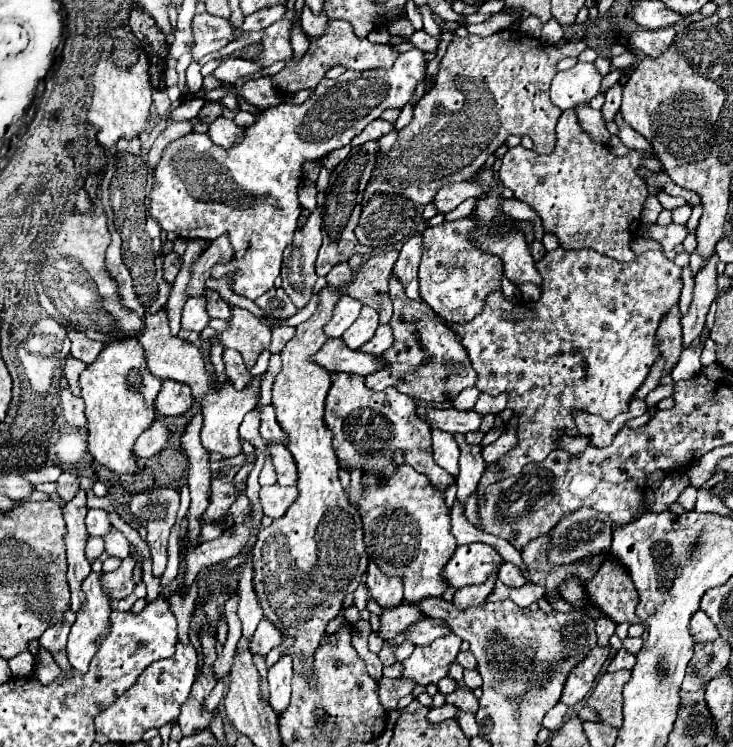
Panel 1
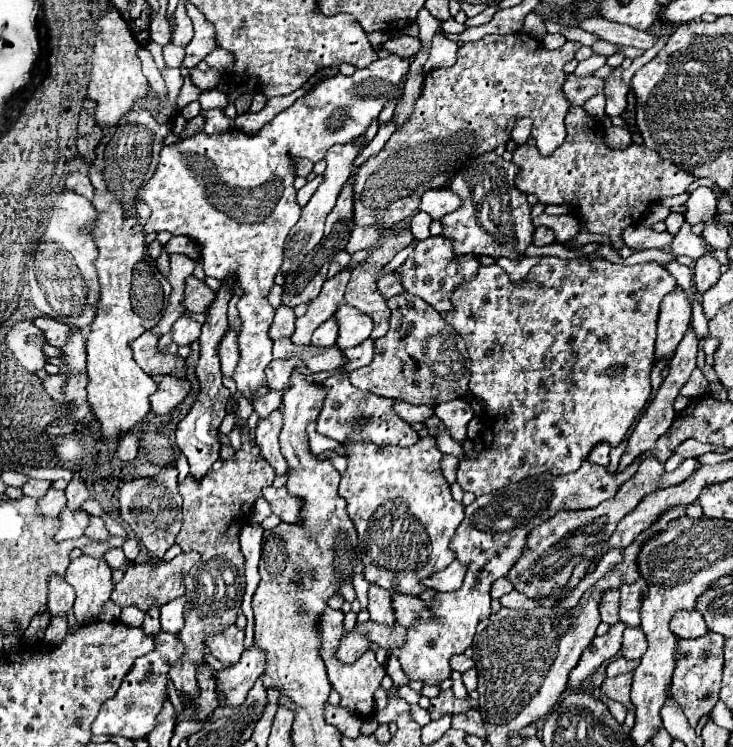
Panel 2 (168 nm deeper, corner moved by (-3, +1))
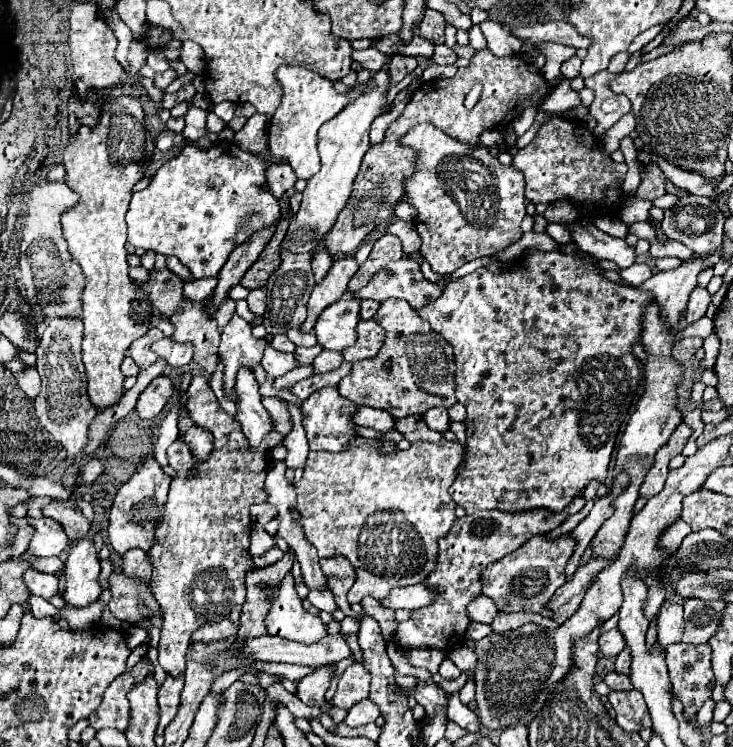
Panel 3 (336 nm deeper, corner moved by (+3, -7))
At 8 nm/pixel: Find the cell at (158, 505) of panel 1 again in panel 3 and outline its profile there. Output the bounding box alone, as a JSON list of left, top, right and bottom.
[109,459,171,553]

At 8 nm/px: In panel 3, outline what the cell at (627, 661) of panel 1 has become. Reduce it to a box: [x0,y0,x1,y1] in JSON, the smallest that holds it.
[603,671,633,691]

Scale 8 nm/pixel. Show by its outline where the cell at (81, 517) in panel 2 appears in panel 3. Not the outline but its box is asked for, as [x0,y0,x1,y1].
[29,517,69,557]

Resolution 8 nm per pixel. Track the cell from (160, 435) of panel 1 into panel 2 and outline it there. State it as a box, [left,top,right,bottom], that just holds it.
[117,431,139,461]

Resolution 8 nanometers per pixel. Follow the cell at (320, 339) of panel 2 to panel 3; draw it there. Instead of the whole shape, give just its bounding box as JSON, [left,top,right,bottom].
[295,345,321,365]

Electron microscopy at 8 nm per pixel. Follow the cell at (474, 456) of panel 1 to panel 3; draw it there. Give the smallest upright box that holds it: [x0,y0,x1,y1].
[423,407,449,431]

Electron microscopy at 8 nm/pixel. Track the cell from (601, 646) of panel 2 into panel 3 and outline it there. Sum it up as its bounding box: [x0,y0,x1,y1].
[599,627,625,655]

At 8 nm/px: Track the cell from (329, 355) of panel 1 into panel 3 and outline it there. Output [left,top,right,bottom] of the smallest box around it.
[261,345,297,377]

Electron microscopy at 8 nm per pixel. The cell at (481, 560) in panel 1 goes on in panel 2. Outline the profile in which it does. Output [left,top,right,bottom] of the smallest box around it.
[423,559,467,591]

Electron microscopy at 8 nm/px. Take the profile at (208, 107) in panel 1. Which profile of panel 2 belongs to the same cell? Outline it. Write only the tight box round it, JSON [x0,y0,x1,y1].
[180,115,205,139]

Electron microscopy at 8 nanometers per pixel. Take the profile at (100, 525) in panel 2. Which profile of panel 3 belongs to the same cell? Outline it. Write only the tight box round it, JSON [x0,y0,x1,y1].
[43,501,91,541]

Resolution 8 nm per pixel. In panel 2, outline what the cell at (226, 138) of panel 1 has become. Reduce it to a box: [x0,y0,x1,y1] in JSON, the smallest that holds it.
[201,109,233,135]

